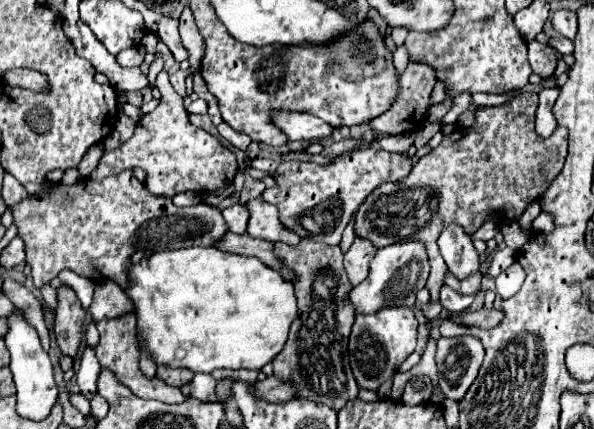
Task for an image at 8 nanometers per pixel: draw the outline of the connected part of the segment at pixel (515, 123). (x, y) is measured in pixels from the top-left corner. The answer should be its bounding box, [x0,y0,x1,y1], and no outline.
[355,92,567,302]

